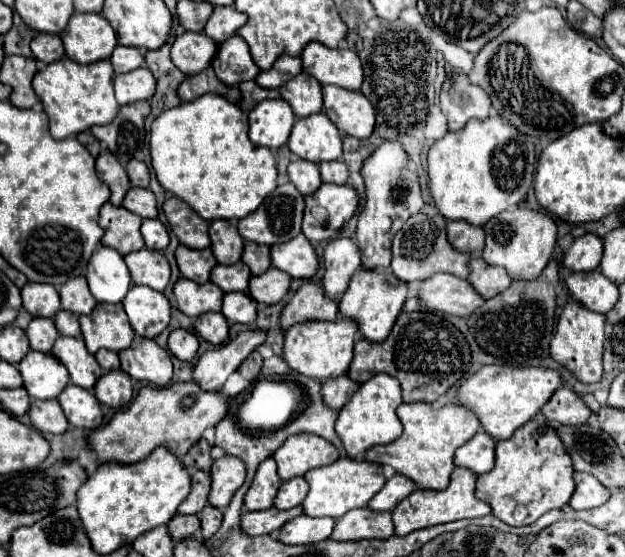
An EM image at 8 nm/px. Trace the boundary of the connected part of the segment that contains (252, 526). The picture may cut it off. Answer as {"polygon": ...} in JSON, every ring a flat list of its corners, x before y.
{"polygon":[[301,505,287,511,279,511,273,507,265,511,245,511,241,517,241,527,247,535,269,535,297,515,301,515]]}

